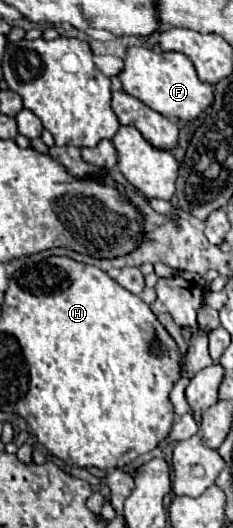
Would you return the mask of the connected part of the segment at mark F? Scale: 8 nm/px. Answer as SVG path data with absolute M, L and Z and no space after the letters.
M129 48L119 80L127 94L139 98L151 110L167 118L177 116L179 120L193 122L213 102L213 86L207 82L199 82L195 66L191 66L191 60L183 52L153 52L147 48Z

